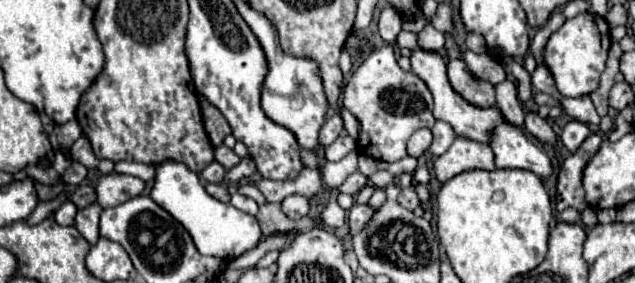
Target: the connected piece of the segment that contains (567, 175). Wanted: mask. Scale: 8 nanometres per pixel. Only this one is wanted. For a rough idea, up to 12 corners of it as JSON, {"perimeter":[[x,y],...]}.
{"perimeter":[[591,133],[563,161],[557,175],[557,203],[585,209],[581,171],[603,137]]}

